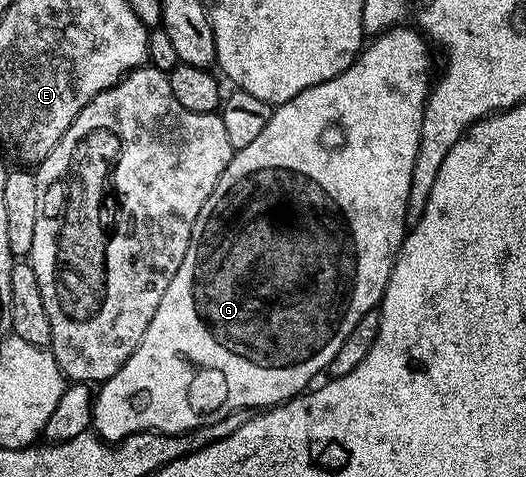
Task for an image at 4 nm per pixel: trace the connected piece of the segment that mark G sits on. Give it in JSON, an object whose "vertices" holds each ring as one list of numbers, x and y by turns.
{"vertices":[[398,24,381,31,351,65,339,72,339,76,323,84,315,84,276,107,271,120,267,120,267,128,259,132,258,138,251,140,247,148,234,153,227,168,223,168,223,176,219,176,219,184,215,184,215,192,207,196,207,204,203,204,203,212,199,212,195,220,187,256,183,256,179,272,171,276,171,284,167,284,167,292,163,292,163,300,159,300,159,308,155,308,155,316,151,316,151,324,147,324,143,340,139,340,135,352,131,352,123,368,119,368,119,372,115,372,115,376,106,382,100,383,96,391,92,429,97,437,116,444,127,436,141,434,145,430,151,430,154,434,188,434,204,426,216,427,217,422,231,417,236,410,253,412,258,408,280,406,302,393,320,370,321,373,328,371,331,360,335,360,335,352,339,352,343,340,351,336,351,328,355,328,367,312,378,309,397,253,401,250,401,241,407,233,407,196,411,192,413,169,421,147,425,102,431,89,429,69,433,62,429,59,430,43,420,29,412,30,405,25]]}

